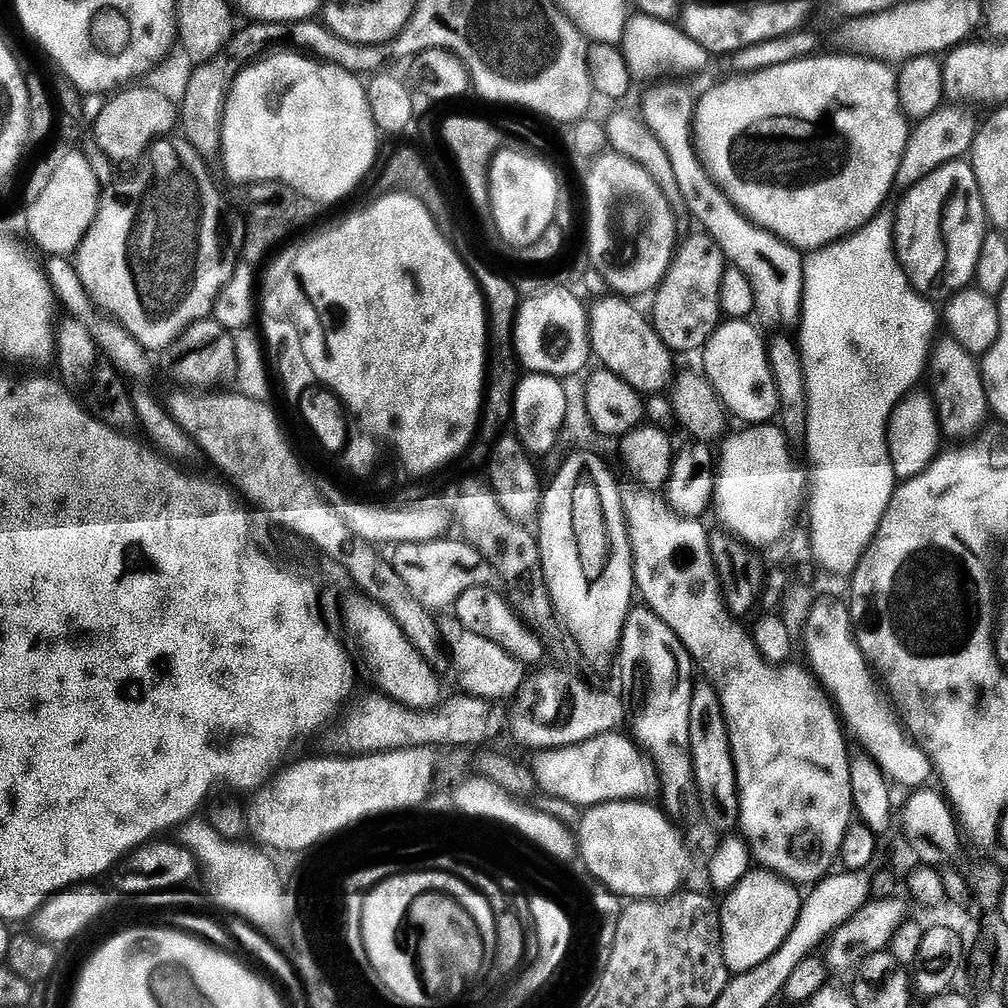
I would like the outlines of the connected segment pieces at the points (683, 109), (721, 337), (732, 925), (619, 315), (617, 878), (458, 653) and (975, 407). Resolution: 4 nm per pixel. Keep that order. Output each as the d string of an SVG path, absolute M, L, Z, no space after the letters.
M664 82L652 86L644 96L644 115L642 120L649 131L656 136L665 148L673 166L674 175L678 178L682 198L685 199L687 211L694 217L695 223L701 224L703 231L712 237L724 252L725 261L731 267L742 270L746 278L750 278L750 286L754 286L755 315L760 316L759 323L765 329L795 329L801 323L804 310L804 284L786 284L784 290L768 290L762 284L762 276L804 276L805 257L801 249L792 248L778 239L773 232L760 228L744 213L736 209L720 187L712 181L708 169L696 154L694 145L694 96L691 96L680 82Z
M728 320L721 323L715 334L704 343L702 349L702 357L704 356L703 375L707 376L708 381L712 383L712 388L720 397L720 402L725 409L735 419L737 416L738 419L745 420L743 423L748 426L769 423L780 410L780 391L776 389L772 361L768 359L769 345L766 340L764 344L763 338L760 337L761 329L755 323L753 324L748 320Z
M769 870L749 871L719 905L720 937L729 973L762 966L786 943L801 909L802 892L797 885Z
M608 294L597 299L589 311L589 333L591 351L596 358L600 358L601 364L607 371L618 374L628 385L641 395L650 396L665 392L673 385L674 356L662 342L651 321L642 313L638 312L633 303L625 297Z
M644 802L595 804L592 808L583 809L578 821L579 859L581 861L584 859L586 866L584 868L595 881L605 884L611 892L615 892L621 898L633 901L657 900L665 896L674 896L682 888L680 879L683 878L684 872L680 867L684 864L685 841L677 827L659 807L651 808L648 804L640 803Z
M455 618L442 621L440 632L452 651L452 672L461 693L496 702L502 696L513 695L521 687L523 667L500 646L464 628Z
M951 338L937 343L930 364L940 375L940 400L938 396L938 419L945 437L968 436L976 432L984 423L990 420L988 407L988 391L984 389L984 378L981 365L977 357L958 346L958 342Z

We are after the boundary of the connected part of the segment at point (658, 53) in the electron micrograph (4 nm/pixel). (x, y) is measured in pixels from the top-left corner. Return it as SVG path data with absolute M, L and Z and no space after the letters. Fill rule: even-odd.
M643 14L633 15L624 27L622 51L626 58L626 66L630 70L633 81L636 82L640 80L660 82L665 78L684 78L680 76L688 76L691 72L700 71L710 60L710 53L692 40L683 27Z

